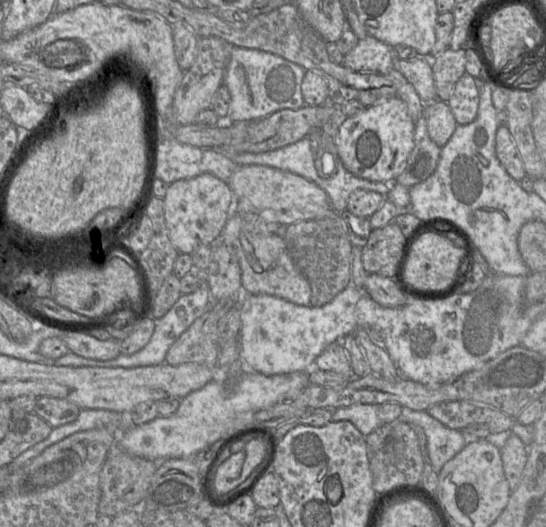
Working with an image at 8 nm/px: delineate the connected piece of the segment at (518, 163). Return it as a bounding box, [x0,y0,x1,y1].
[495,125,527,182]

